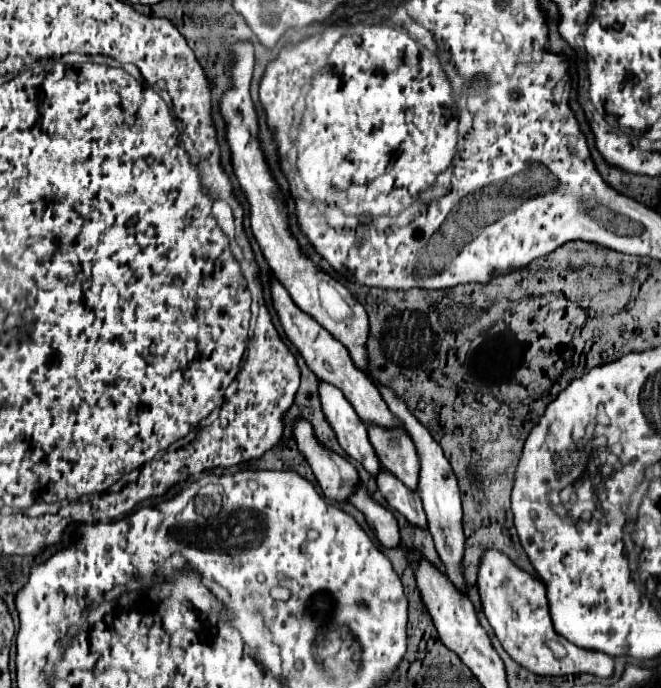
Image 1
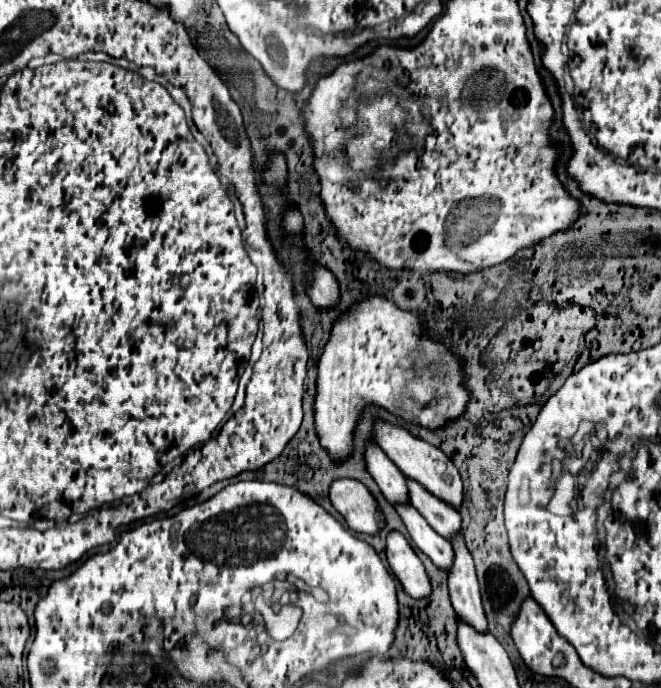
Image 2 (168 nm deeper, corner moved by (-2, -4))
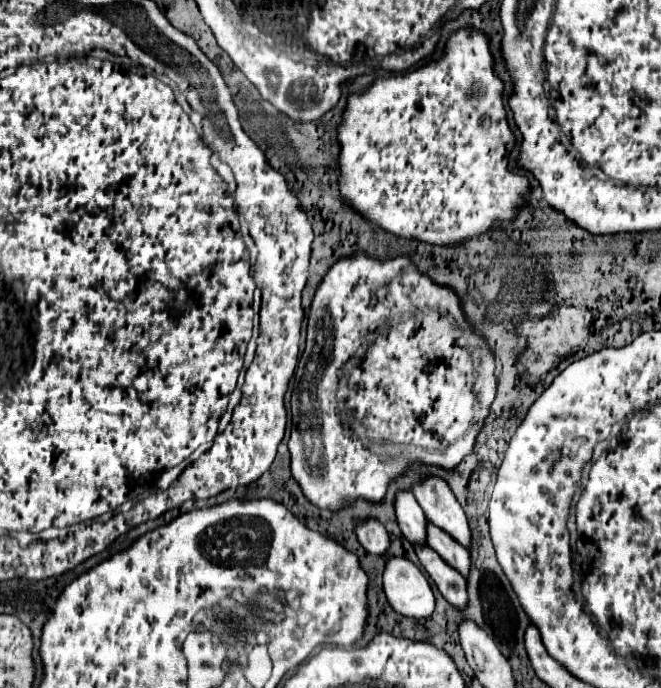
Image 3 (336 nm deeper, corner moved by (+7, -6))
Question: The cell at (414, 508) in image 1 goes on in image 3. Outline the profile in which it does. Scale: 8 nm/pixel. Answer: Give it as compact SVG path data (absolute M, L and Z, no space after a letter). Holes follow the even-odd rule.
M414 547L414 549L416 549L420 563L424 565L428 575L436 583L438 591L442 593L442 597L458 611L464 611L468 607L466 579L462 579L462 575L458 575L458 571L448 567L448 563L442 563L440 555L434 549L430 549L430 547Z

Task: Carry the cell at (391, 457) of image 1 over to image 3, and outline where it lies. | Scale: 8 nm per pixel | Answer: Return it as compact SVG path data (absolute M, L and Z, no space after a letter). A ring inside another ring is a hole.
M428 523L428 545L450 565L454 567L464 579L470 575L470 553L464 547L458 547L454 539L450 539L442 529Z

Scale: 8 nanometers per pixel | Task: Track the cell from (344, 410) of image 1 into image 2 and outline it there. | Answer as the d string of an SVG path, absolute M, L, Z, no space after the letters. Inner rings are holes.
M365 441L365 453L363 453L365 465L373 481L379 485L381 493L389 503L405 503L407 501L407 485L403 473L393 465L393 461L379 449L377 443Z

